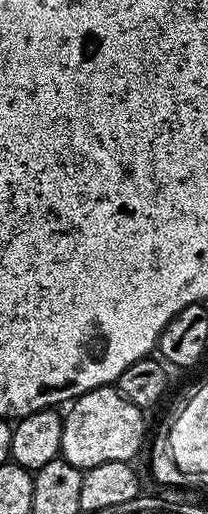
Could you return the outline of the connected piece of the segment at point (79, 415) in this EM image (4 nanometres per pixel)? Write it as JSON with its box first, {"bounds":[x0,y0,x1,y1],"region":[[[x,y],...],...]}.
{"bounds":[59,386,145,470],"region":[[[104,386],[89,390],[76,400],[70,401],[67,410],[68,412],[65,412],[63,416],[63,433],[59,447],[62,459],[68,460],[73,466],[84,470],[93,466],[101,466],[101,462],[134,461],[134,456],[138,454],[139,447],[143,444],[143,416],[145,416],[145,412],[144,409],[133,406],[133,402],[129,402],[129,398],[125,398],[119,393],[118,387]]]}

